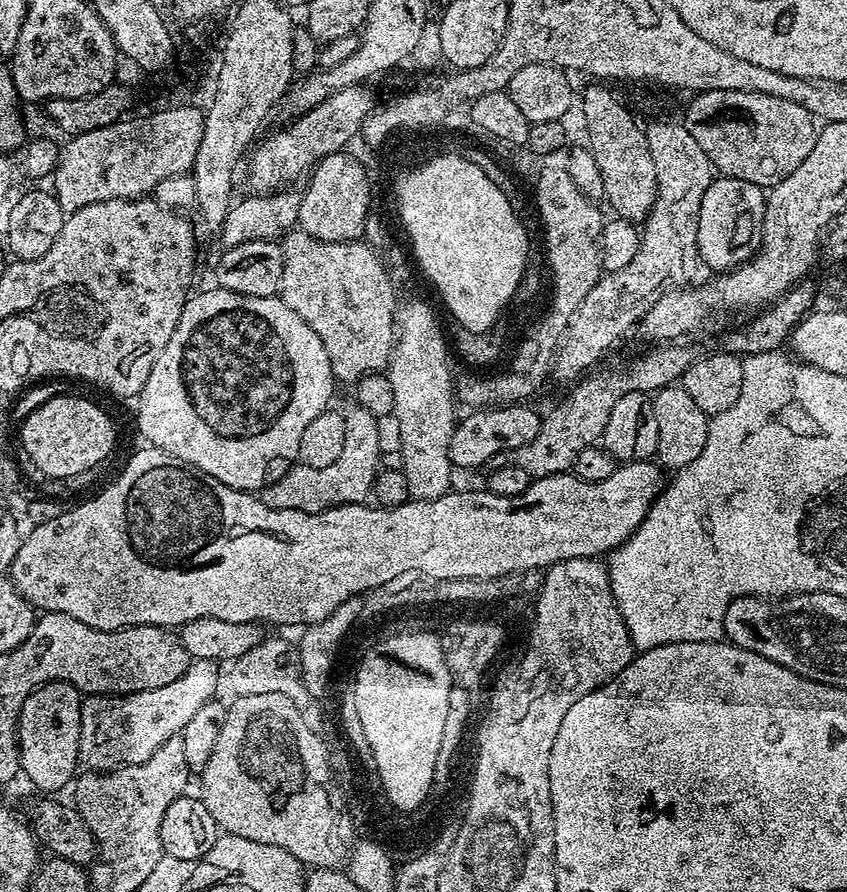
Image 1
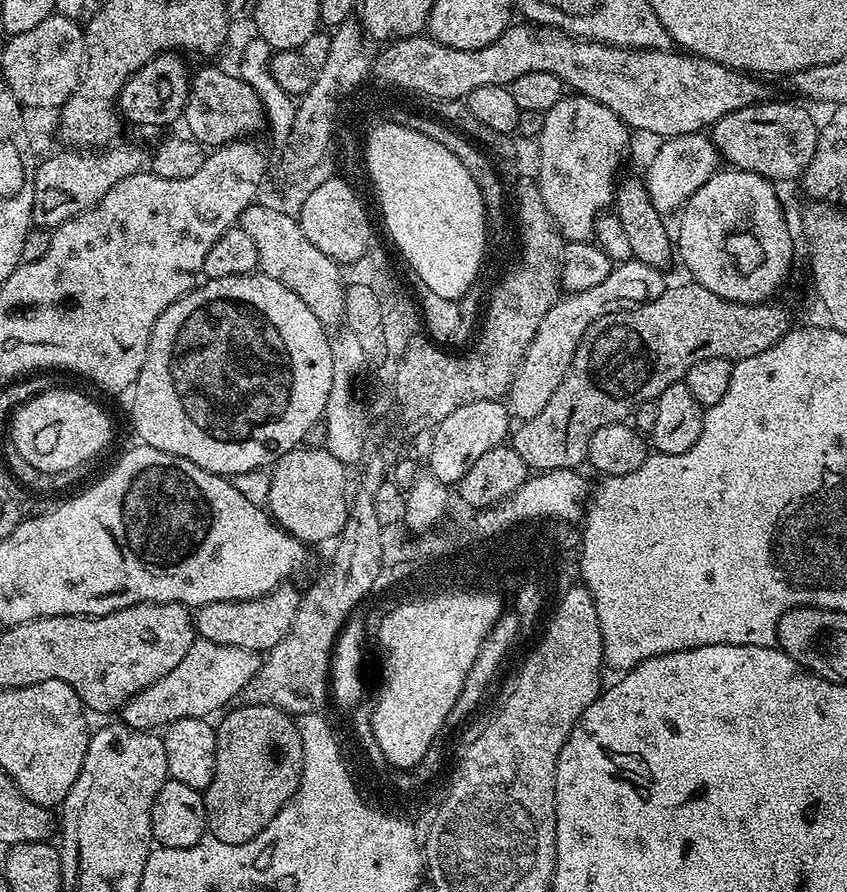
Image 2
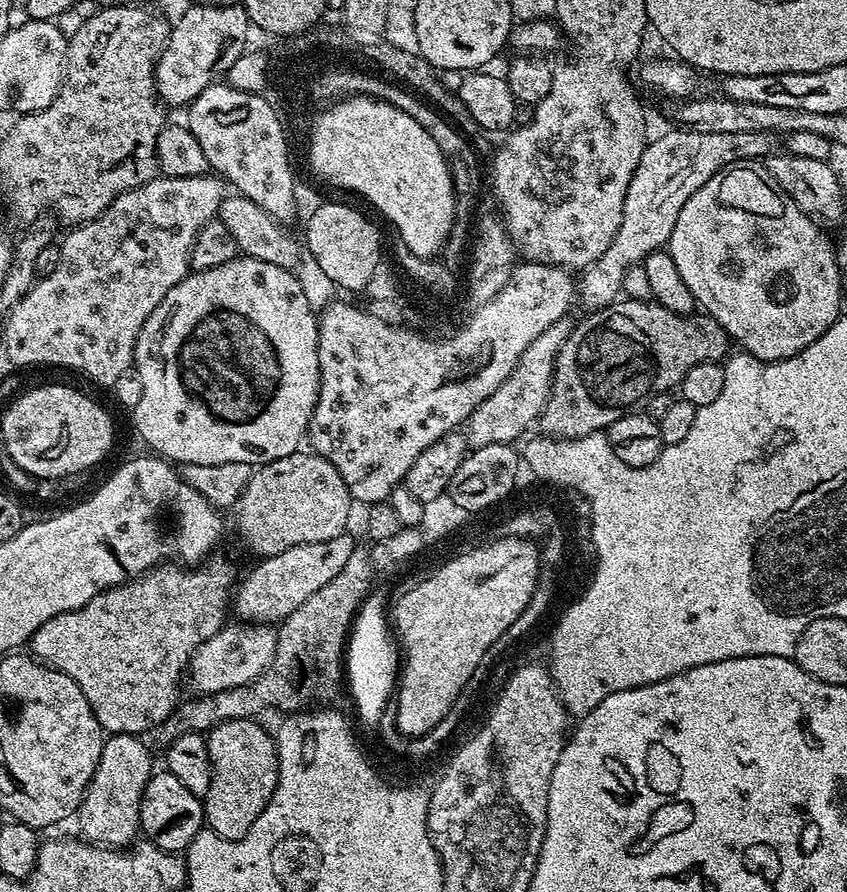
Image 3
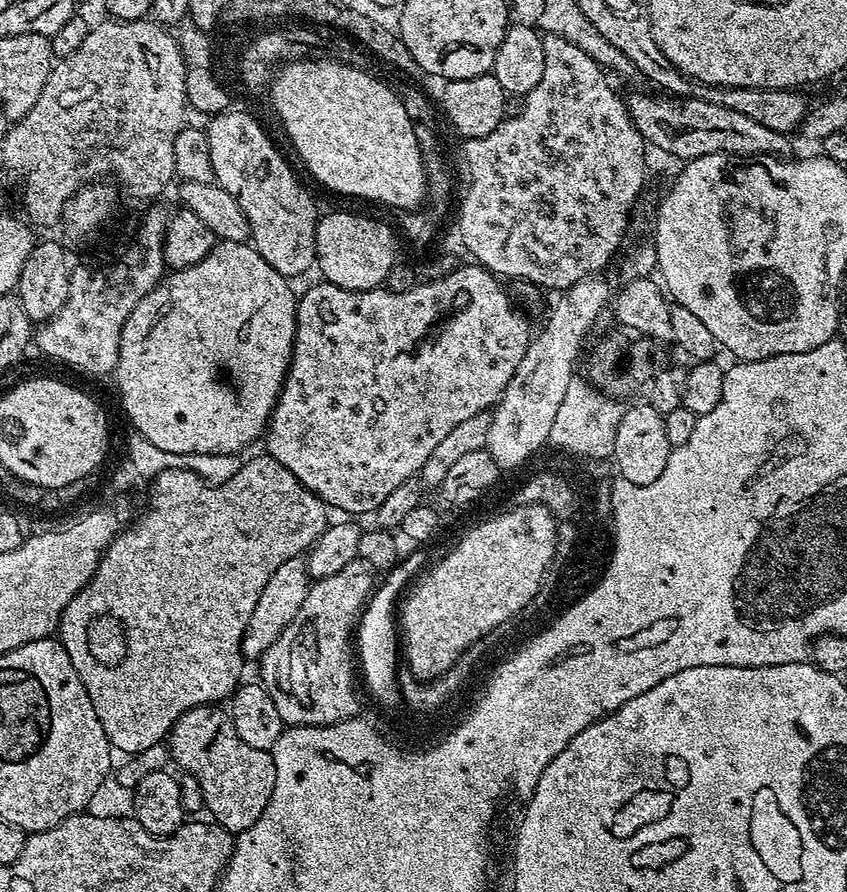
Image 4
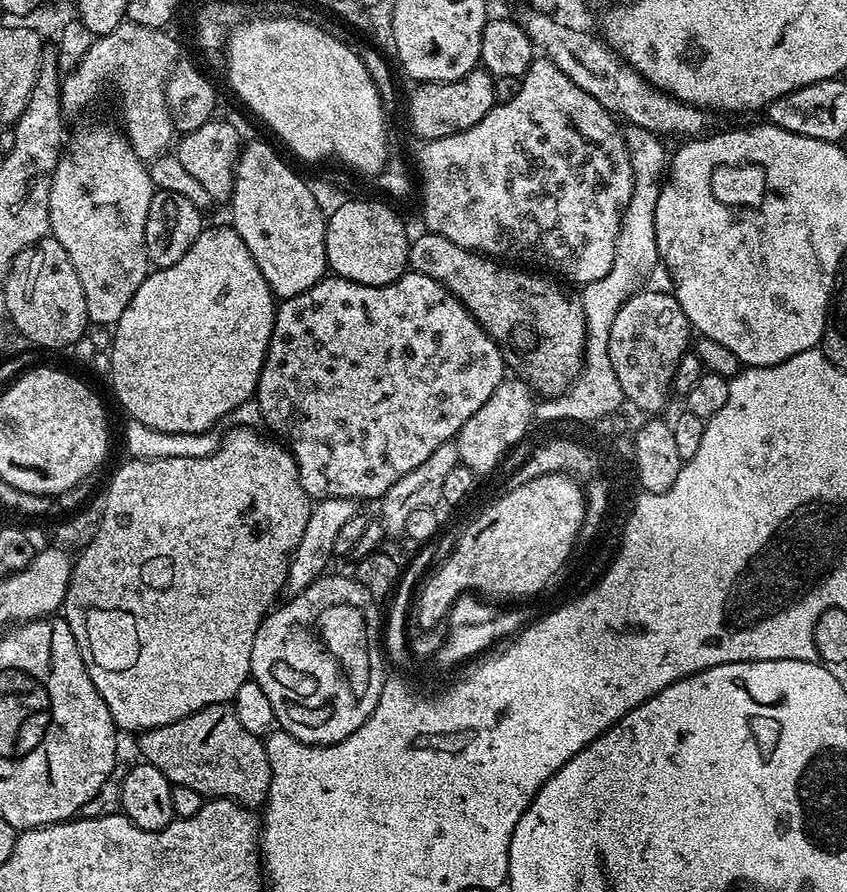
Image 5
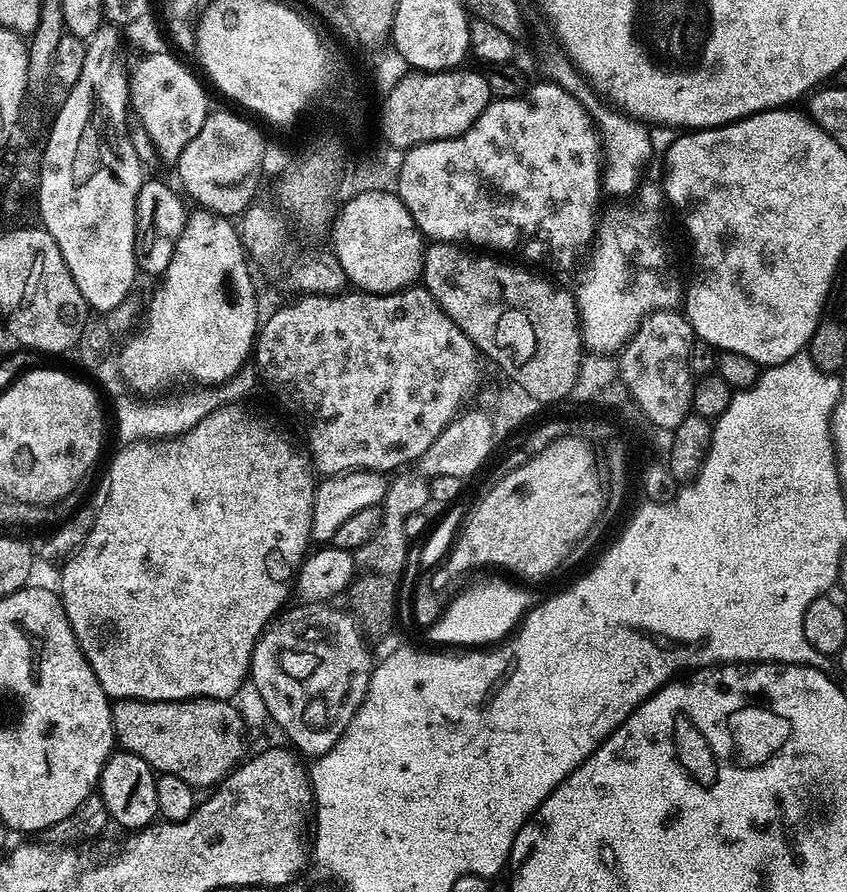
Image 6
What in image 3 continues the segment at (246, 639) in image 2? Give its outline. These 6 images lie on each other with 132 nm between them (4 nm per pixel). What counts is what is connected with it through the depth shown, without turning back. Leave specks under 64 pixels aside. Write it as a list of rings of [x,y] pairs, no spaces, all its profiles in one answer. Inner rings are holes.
[[[347,531],[339,532],[334,538],[326,538],[326,542],[302,542],[302,546],[290,546],[290,550],[282,550],[282,554],[263,557],[249,570],[248,577],[245,580],[243,577],[239,581],[234,592],[234,599],[230,604],[231,611],[235,615],[237,612],[240,615],[237,617],[249,624],[267,622],[272,626],[279,625],[281,620],[294,614],[294,610],[298,610],[298,606],[302,606],[302,602],[306,602],[306,598],[310,598],[310,594],[322,590],[322,586],[326,586],[326,582],[330,582],[330,578],[335,578],[342,570],[342,566],[346,566],[350,554],[358,551],[358,544],[355,544],[348,535]]]

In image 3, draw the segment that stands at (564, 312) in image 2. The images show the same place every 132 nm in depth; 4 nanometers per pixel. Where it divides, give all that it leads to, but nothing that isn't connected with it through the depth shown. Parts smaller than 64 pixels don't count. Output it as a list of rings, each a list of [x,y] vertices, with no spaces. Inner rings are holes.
[[[567,319],[559,320],[550,326],[550,330],[538,334],[538,338],[526,346],[522,358],[518,358],[518,366],[514,366],[510,378],[506,378],[506,382],[502,382],[502,386],[498,386],[498,390],[494,390],[494,394],[490,394],[490,398],[486,398],[486,402],[474,410],[466,422],[466,440],[472,448],[512,444],[531,424],[533,427],[539,421],[552,388],[552,369],[556,366],[556,355],[560,353],[570,331],[568,323]]]

